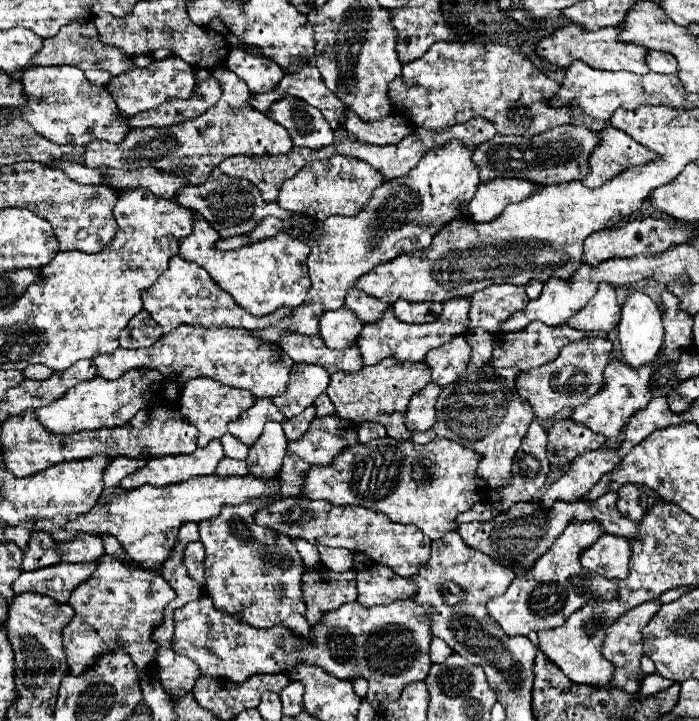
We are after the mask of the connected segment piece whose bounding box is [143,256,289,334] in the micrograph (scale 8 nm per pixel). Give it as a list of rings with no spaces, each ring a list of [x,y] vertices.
[[[173,256],[173,260],[169,260],[167,272],[163,272],[155,280],[155,284],[149,288],[149,292],[145,292],[143,308],[163,328],[165,334],[173,332],[177,326],[183,326],[183,324],[203,326],[203,328],[227,326],[227,328],[257,330],[257,328],[265,328],[265,324],[273,324],[277,316],[285,316],[285,312],[289,312],[289,308],[279,308],[277,312],[273,312],[273,316],[263,316],[263,318],[249,316],[249,312],[237,306],[233,298],[225,290],[221,290],[201,266],[187,262],[179,256]]]

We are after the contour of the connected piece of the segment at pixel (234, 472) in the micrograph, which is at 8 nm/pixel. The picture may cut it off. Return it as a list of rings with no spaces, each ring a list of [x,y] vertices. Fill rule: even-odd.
[[[223,458],[215,470],[215,476],[247,476],[249,468],[243,460],[233,460],[233,458]]]

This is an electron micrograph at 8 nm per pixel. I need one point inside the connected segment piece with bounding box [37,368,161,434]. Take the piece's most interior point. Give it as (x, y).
(98, 403)

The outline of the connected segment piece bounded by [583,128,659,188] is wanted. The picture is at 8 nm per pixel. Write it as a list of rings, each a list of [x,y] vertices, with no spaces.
[[[607,128],[599,134],[601,134],[601,148],[593,152],[593,160],[589,160],[591,172],[583,180],[587,188],[597,188],[631,166],[641,166],[659,158],[653,150],[641,146],[621,130]]]

